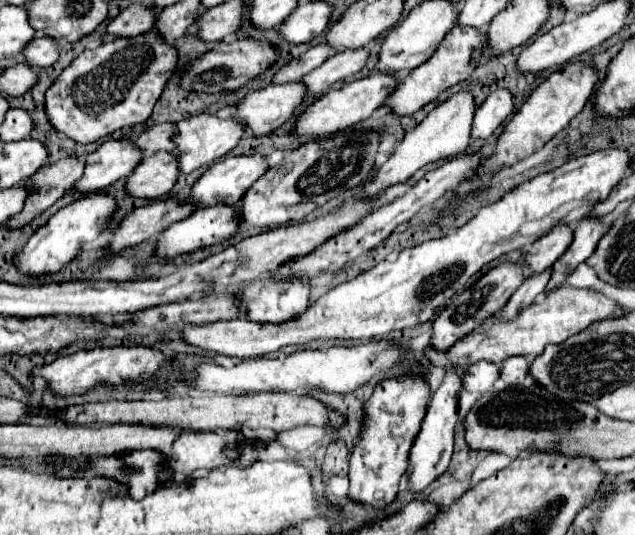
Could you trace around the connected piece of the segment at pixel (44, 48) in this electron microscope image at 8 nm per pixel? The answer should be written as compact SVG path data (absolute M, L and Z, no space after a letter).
M40 35L34 37L32 43L26 47L26 63L32 67L46 69L54 65L60 57L60 41L54 41L52 37Z

